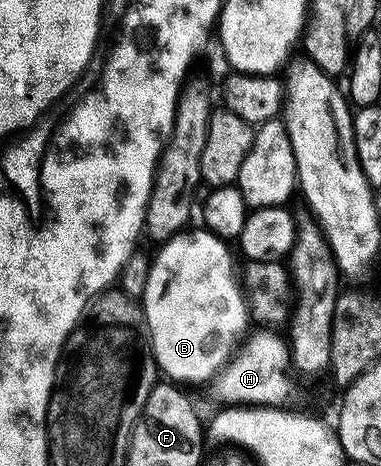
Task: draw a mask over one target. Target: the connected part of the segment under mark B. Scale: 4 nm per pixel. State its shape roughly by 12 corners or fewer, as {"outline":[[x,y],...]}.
{"outline":[[202,227],[153,254],[146,312],[174,383],[213,378],[248,306]]}

